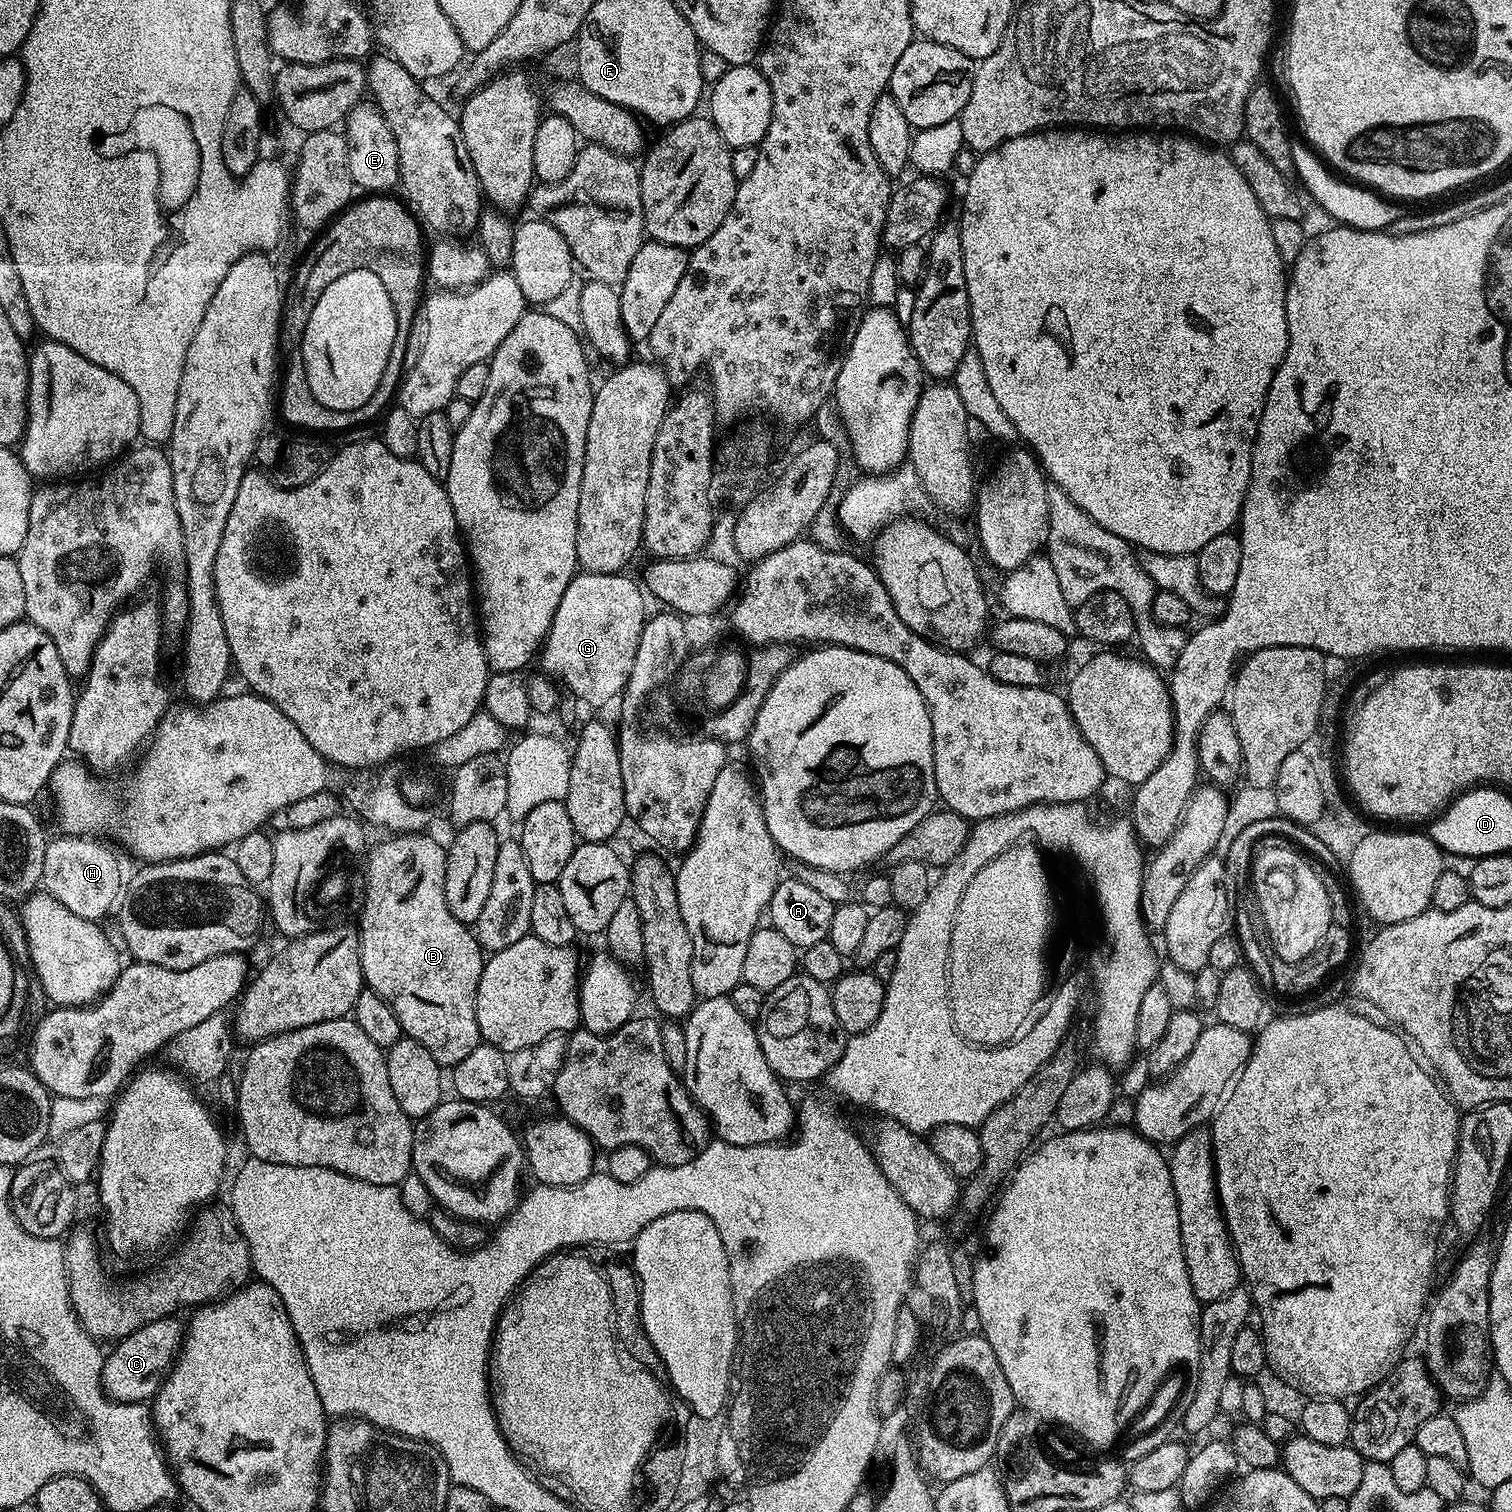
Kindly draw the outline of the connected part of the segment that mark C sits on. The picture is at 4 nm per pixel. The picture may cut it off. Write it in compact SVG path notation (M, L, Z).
M164 1317L156 1319L154 1322L147 1323L146 1326L140 1327L126 1337L113 1343L110 1351L104 1357L104 1365L102 1366L102 1380L104 1382L104 1391L114 1400L126 1402L127 1404L141 1404L148 1402L155 1397L164 1385L164 1379L171 1372L173 1364L176 1363L176 1357L179 1356L183 1339L186 1335L185 1325L181 1324L179 1317Z

